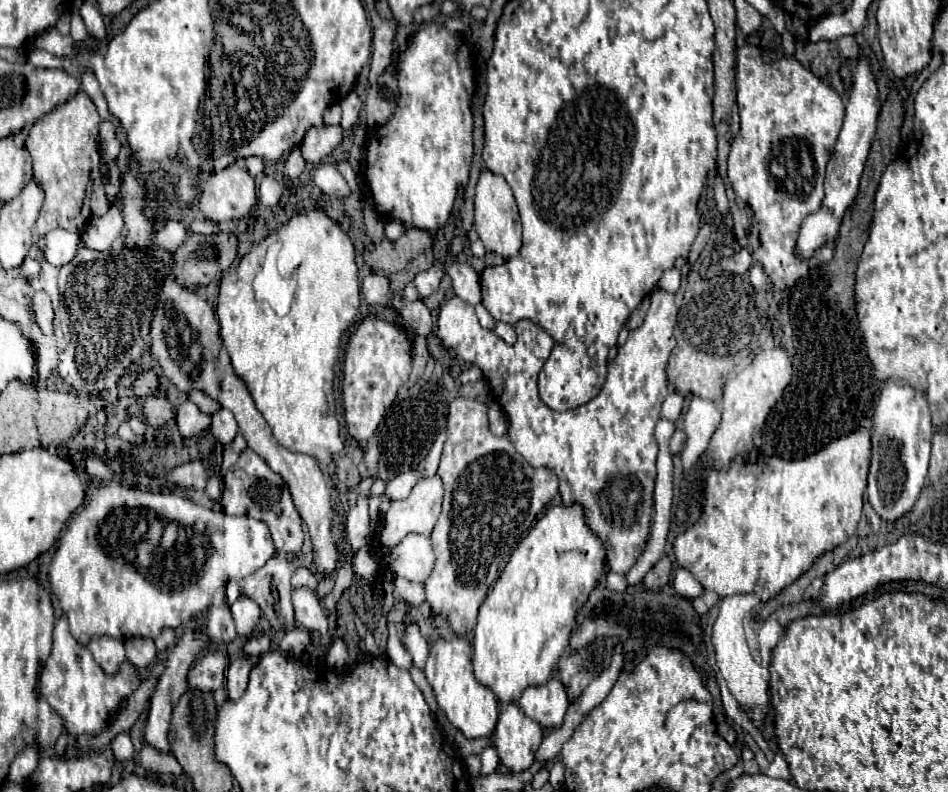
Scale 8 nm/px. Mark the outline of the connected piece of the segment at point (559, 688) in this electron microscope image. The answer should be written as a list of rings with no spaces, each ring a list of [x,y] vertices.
[[[556,674],[550,678],[548,684],[524,690],[516,704],[528,718],[538,722],[542,728],[560,728],[562,718],[570,706],[566,690]]]

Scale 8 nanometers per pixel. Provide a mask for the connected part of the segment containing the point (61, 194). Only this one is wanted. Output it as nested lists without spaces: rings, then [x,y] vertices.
[[[80,90],[80,94],[74,94],[68,102],[62,102],[56,106],[56,110],[50,110],[32,124],[26,148],[34,162],[34,176],[40,180],[46,198],[44,206],[38,214],[36,228],[38,228],[38,247],[43,252],[46,247],[45,236],[54,228],[64,228],[70,232],[82,232],[82,228],[88,224],[92,212],[88,202],[88,184],[92,186],[92,170],[96,172],[100,168],[100,152],[98,152],[98,126],[102,118],[96,110],[96,104],[90,100],[90,96]]]

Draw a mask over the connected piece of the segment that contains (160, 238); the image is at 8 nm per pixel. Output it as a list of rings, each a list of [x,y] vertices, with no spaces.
[[[164,218],[154,234],[154,242],[170,252],[174,252],[184,240],[186,240],[188,232],[186,228],[182,226],[182,222],[174,220],[174,218]]]

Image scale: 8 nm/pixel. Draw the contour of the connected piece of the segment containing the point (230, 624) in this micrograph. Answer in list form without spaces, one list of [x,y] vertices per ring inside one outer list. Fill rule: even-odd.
[[[226,602],[208,610],[208,624],[204,632],[210,636],[212,642],[232,642],[236,638],[236,626]]]

